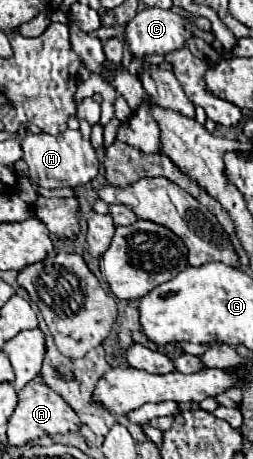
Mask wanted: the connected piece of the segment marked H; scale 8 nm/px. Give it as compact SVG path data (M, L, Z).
M65 129L57 137L49 133L37 133L37 135L27 135L21 139L21 147L25 153L25 163L29 165L29 179L39 183L45 189L57 189L63 185L69 187L79 187L95 179L99 171L99 161L97 153L91 145L91 141L83 139L81 131L77 129Z

